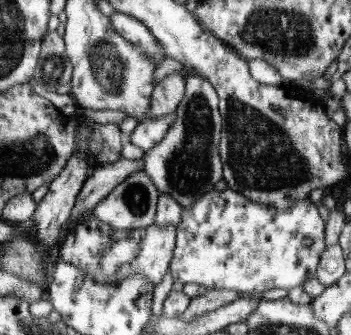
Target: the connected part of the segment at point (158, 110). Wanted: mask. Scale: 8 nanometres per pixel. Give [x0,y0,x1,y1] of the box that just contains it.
[145,71,186,119]

